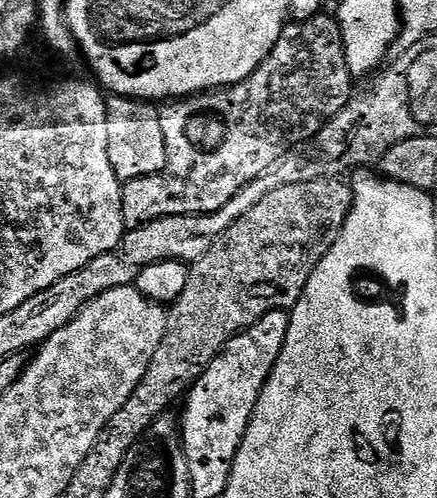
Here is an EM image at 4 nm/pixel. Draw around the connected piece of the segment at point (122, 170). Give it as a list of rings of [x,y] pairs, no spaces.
[[[112,98],[107,101],[108,156],[110,166],[117,180],[145,180],[147,176],[156,176],[166,166],[166,146],[160,125],[161,117],[151,112],[151,107],[131,98]]]

